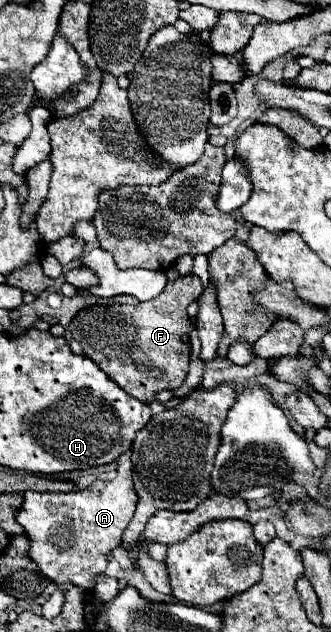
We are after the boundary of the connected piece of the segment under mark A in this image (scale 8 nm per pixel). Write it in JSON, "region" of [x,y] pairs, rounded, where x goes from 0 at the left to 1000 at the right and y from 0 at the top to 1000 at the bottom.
{"region":[[[384,712],[353,726],[353,756],[335,763],[293,763],[215,782],[69,782],[51,826],[94,854],[82,877],[172,927],[208,921],[275,934],[287,927],[287,911],[317,905],[323,873],[366,861],[366,845],[396,826],[420,794],[420,782],[402,772],[396,720],[399,714]]]}

